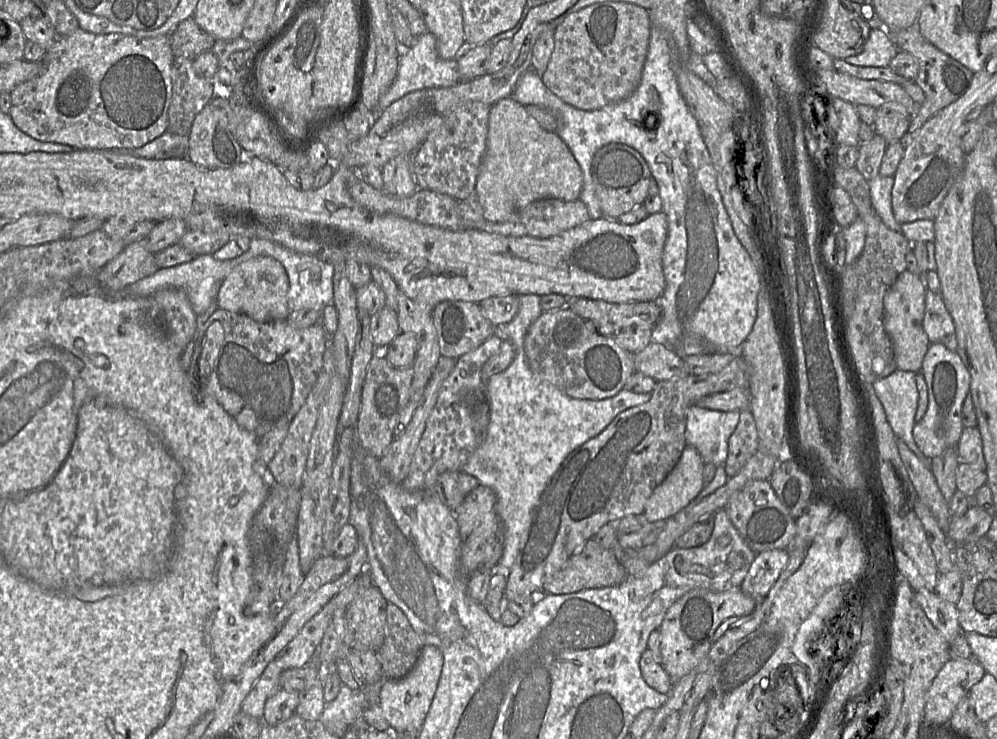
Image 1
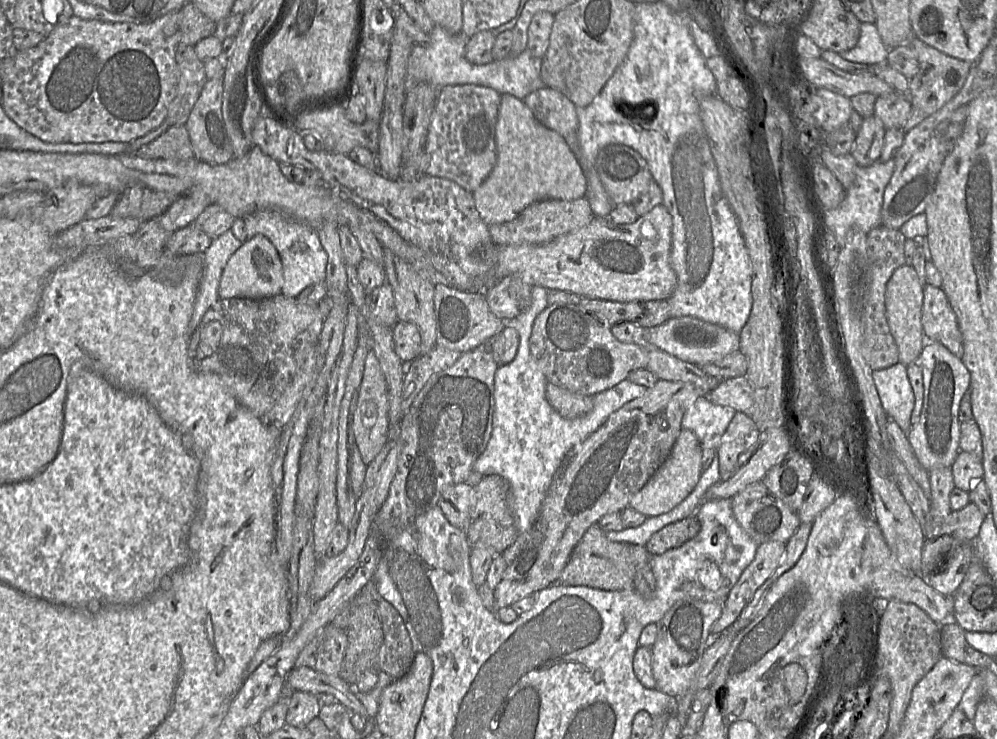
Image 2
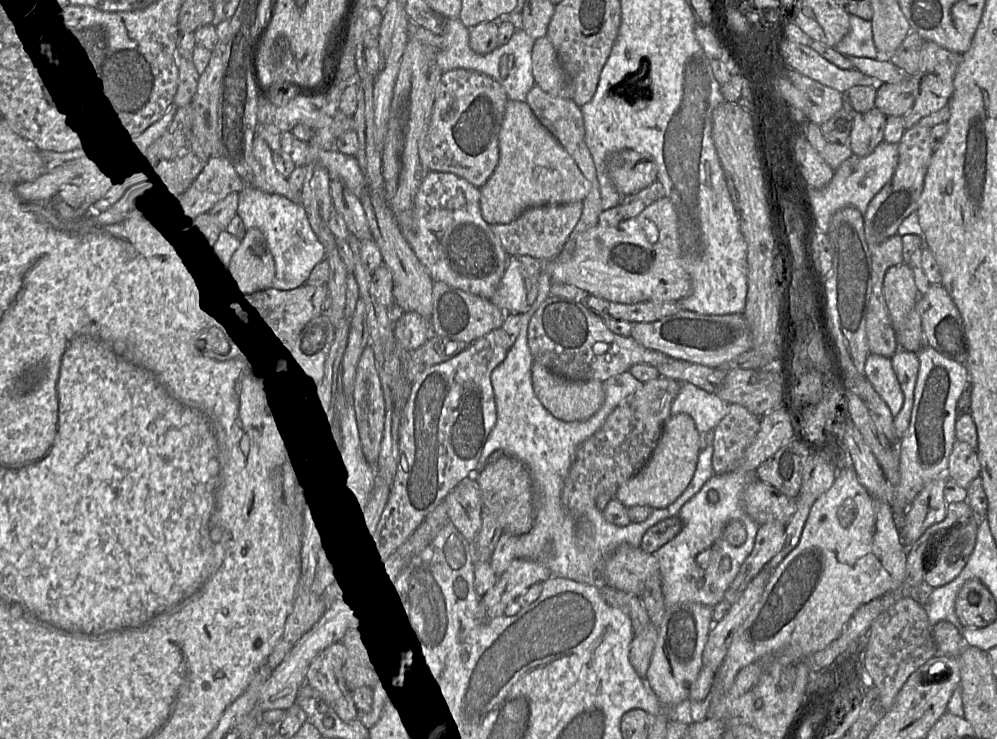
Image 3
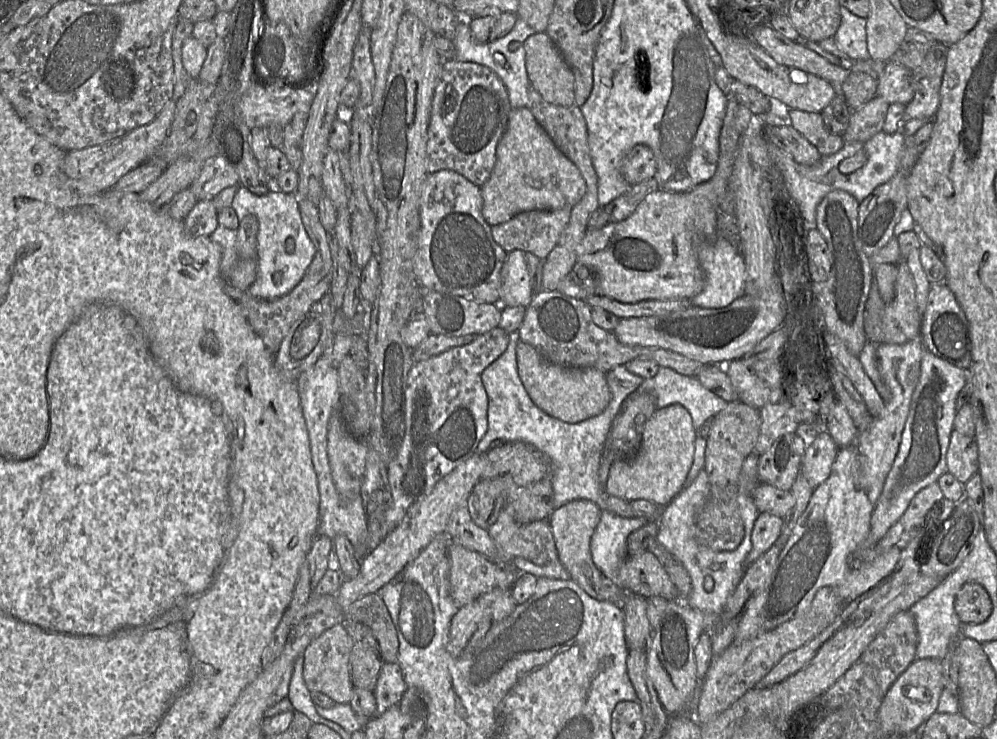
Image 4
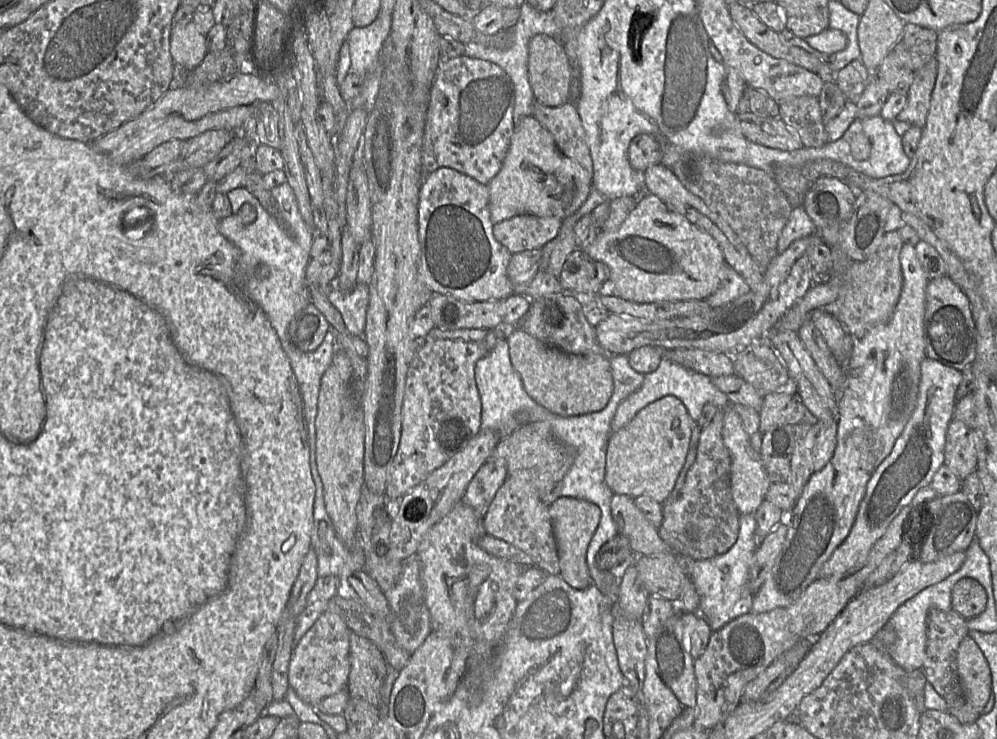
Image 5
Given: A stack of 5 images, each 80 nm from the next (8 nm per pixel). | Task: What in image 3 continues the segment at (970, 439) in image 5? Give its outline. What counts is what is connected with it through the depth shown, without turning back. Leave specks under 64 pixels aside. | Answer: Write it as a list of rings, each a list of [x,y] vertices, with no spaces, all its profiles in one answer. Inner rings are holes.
[[[956,440],[949,456],[946,476],[967,489],[970,483],[980,475],[980,469],[977,452],[967,443]]]

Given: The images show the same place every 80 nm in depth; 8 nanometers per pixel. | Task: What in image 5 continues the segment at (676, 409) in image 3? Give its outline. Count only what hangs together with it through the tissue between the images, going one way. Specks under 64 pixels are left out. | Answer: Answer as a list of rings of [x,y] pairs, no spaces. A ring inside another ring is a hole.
[[[663,357],[657,369],[645,374],[642,385],[620,403],[611,422],[611,434],[626,426],[648,404],[668,395],[682,401],[693,422],[694,418],[700,417],[704,405],[712,404],[718,408],[725,408],[730,403],[728,397],[713,384],[711,377],[689,370]]]

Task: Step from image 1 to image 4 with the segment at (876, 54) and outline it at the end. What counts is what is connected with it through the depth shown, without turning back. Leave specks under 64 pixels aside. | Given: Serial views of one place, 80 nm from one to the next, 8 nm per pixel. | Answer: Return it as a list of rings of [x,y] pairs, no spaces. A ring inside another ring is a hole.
[[[841,6],[841,24],[834,36],[839,50],[854,60],[869,60],[867,48],[866,18],[851,13]]]

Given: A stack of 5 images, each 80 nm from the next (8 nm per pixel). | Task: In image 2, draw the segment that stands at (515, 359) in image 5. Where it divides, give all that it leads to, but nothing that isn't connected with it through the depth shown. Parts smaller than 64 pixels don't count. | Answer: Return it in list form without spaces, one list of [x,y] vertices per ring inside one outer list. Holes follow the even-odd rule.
[[[549,382],[545,397],[554,410],[566,419],[585,415],[594,405],[593,396],[574,393]]]

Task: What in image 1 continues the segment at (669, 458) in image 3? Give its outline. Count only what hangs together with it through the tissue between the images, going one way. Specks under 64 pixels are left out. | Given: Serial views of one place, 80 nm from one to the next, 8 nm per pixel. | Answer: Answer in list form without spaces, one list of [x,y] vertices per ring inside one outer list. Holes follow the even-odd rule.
[[[686,445],[675,467],[648,498],[641,518],[667,520],[687,507],[704,487],[703,468],[698,451]]]

